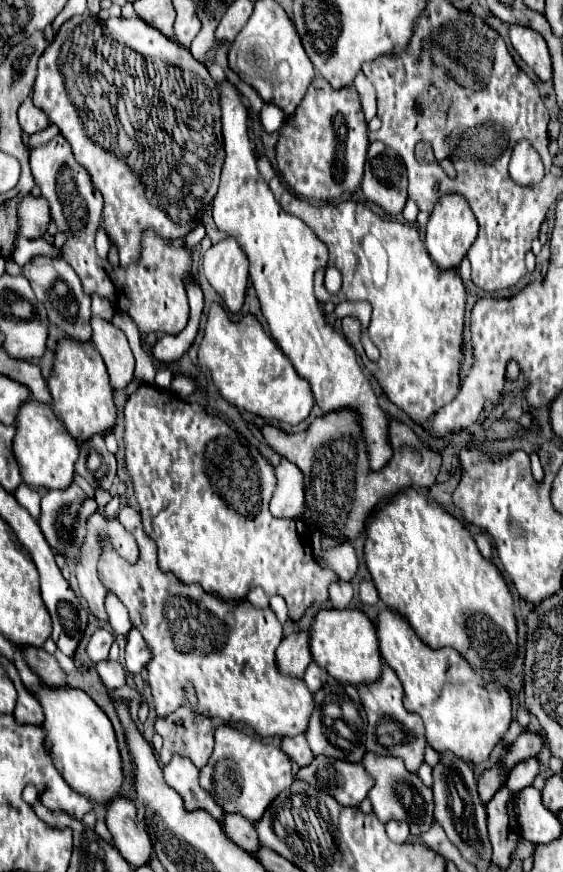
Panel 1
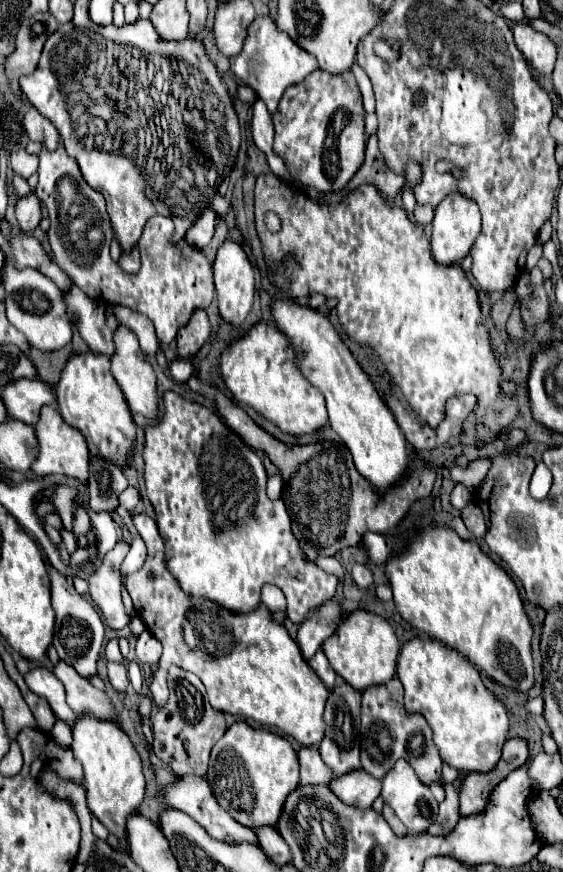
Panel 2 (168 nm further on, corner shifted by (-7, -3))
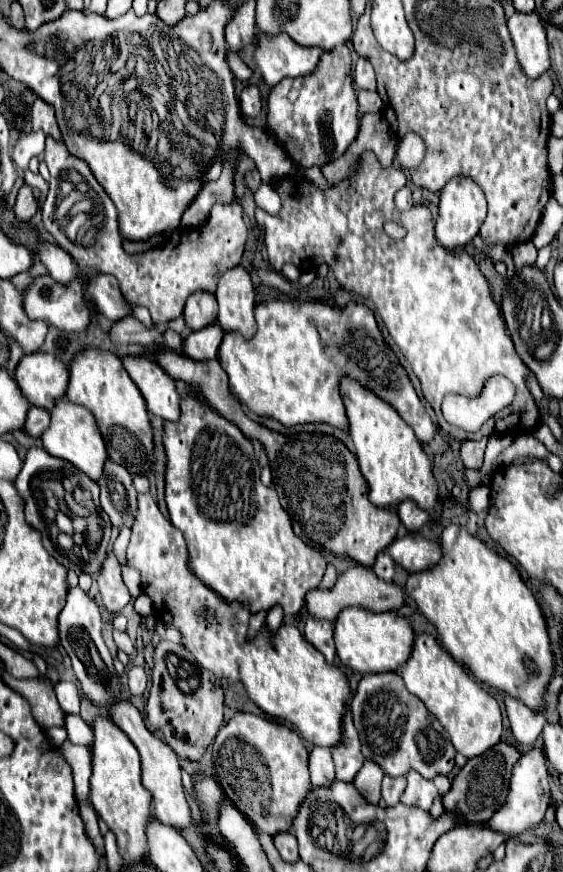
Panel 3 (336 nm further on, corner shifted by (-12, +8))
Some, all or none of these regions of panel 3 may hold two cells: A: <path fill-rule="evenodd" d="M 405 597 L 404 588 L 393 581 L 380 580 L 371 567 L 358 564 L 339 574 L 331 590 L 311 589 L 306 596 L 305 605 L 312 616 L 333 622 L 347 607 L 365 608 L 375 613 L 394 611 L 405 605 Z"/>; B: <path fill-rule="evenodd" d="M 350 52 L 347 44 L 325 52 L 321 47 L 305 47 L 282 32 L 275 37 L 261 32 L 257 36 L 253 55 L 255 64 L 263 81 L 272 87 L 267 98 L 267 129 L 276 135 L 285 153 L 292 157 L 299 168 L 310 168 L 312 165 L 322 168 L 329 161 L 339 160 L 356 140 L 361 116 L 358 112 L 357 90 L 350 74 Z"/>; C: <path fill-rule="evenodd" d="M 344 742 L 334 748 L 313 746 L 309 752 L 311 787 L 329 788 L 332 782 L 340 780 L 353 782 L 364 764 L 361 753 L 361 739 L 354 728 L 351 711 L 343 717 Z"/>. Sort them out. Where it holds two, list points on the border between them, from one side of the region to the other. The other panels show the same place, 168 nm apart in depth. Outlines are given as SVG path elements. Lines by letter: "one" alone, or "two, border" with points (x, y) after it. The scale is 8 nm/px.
A: one
B: two, border (324, 52), (310, 73), (305, 76), (282, 78), (272, 87)
C: two, border (331, 748), (330, 754), (333, 760), (335, 779)

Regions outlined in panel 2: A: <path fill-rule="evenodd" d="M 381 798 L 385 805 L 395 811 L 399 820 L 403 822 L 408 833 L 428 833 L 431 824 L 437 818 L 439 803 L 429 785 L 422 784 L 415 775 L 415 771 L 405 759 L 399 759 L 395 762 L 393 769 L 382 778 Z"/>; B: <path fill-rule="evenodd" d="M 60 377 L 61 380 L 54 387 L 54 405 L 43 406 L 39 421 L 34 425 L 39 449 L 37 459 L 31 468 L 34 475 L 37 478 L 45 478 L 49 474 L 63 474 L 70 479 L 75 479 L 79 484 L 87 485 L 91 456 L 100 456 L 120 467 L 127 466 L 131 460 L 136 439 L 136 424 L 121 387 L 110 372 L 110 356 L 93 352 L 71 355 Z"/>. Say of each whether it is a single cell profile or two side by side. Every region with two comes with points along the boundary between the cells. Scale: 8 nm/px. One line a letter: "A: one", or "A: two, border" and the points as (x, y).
A: one
B: two, border (54, 405), (62, 418), (82, 435), (86, 441), (88, 452), (91, 455)

